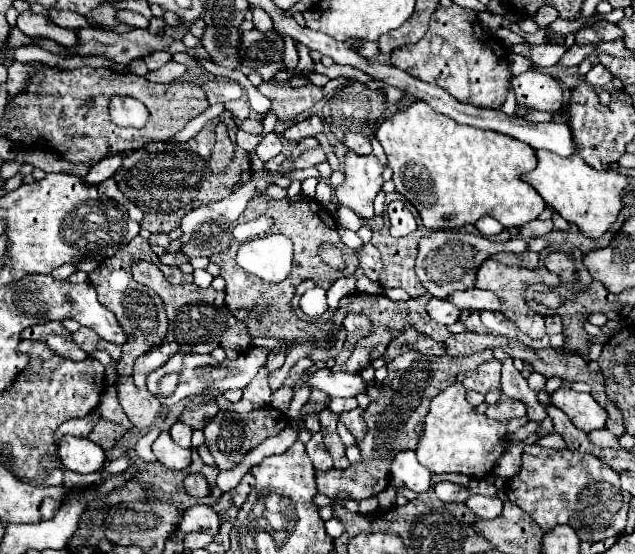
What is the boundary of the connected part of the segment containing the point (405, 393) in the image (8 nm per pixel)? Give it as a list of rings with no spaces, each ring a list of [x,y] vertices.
[[[491,350],[475,352],[467,356],[467,364],[461,358],[435,356],[431,360],[423,360],[417,352],[407,352],[397,356],[387,364],[389,376],[381,386],[381,396],[377,402],[371,402],[365,410],[367,436],[361,440],[361,462],[351,464],[347,470],[329,470],[317,472],[317,488],[325,496],[335,496],[337,492],[351,492],[353,500],[365,500],[383,492],[389,486],[389,466],[395,458],[395,452],[417,448],[417,442],[423,434],[425,416],[429,410],[429,402],[433,396],[443,392],[457,380],[459,372],[467,372],[469,364],[479,366],[493,358]]]

